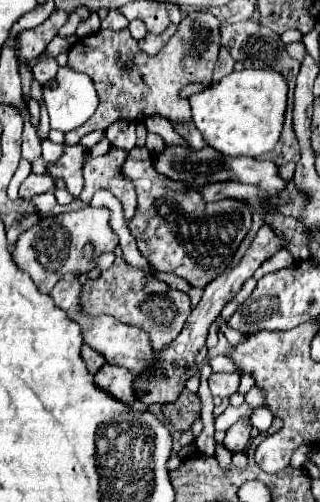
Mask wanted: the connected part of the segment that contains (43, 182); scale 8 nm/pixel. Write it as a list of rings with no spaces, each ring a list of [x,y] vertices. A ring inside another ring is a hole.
[[[29,174],[25,178],[25,182],[21,184],[21,188],[19,188],[19,196],[25,198],[25,200],[31,200],[33,196],[43,194],[43,192],[55,192],[55,188],[57,186],[55,186],[55,178],[53,176]]]

